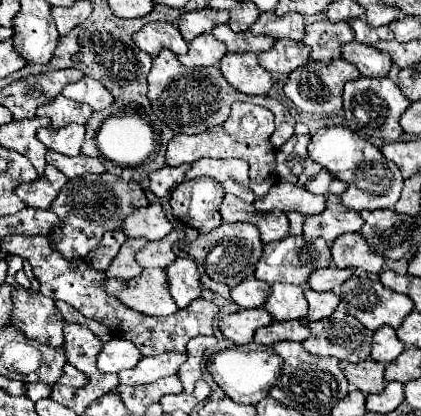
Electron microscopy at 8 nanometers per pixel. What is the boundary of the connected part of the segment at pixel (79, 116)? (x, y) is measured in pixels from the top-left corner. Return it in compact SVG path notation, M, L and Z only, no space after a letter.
M57 96L51 104L41 106L37 110L37 116L47 116L51 120L53 128L63 128L71 122L75 124L87 124L93 114L93 108L87 104L79 104L75 100L67 100L65 96Z

